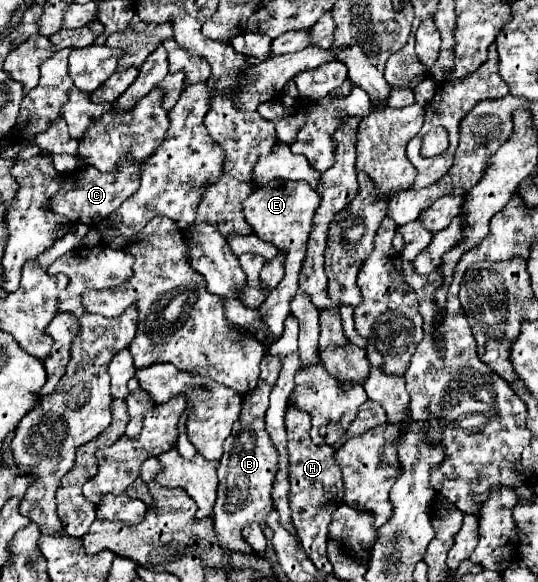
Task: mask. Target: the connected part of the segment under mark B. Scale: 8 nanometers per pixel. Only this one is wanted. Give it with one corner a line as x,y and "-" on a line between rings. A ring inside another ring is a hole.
265,354
261,360
261,374
257,388
243,398
239,420
233,424
231,436
225,440
225,454
219,460
219,488
213,508
214,527
218,544
227,552
253,552
241,534
245,524
265,524
265,518
275,510
271,490
277,474
277,450
265,430
265,410
269,404
269,392
279,376
279,360

